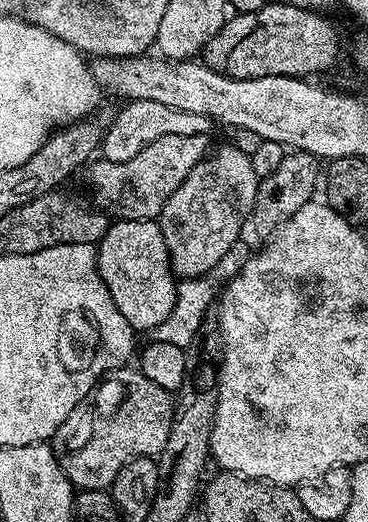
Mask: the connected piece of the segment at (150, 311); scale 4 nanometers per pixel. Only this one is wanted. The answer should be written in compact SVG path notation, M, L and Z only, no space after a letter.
M114 219L96 249L97 272L111 294L111 302L115 302L119 314L127 318L134 333L152 333L171 314L178 283L160 223L157 220Z

